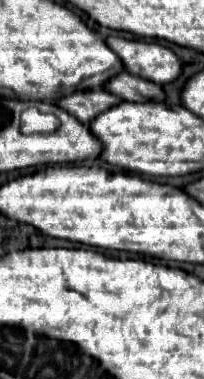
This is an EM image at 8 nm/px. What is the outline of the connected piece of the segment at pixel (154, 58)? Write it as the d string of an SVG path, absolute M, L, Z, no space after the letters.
M107 38L107 44L123 60L129 74L141 76L155 84L169 84L183 72L183 62L179 56L157 42Z

